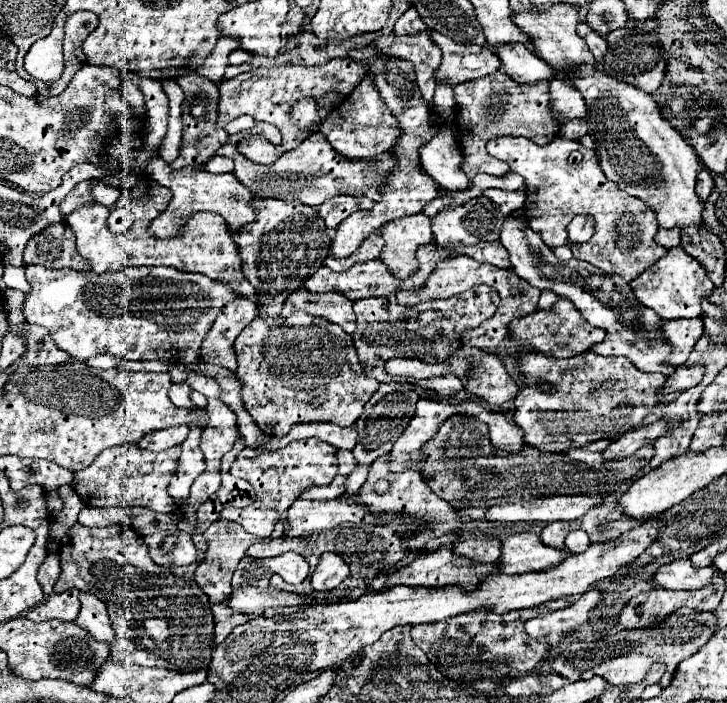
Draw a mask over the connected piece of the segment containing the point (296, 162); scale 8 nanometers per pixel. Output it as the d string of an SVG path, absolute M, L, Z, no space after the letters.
M314 132L298 148L284 152L274 164L264 166L256 162L240 162L240 140L240 134L230 136L226 146L222 146L216 154L230 156L234 160L234 176L258 198L278 198L284 202L302 202L308 206L316 206L336 194L352 194L368 196L376 202L380 198L378 186L386 182L388 172L396 166L396 158L390 152L378 156L376 160L346 160L336 154L336 150L326 142L322 132Z

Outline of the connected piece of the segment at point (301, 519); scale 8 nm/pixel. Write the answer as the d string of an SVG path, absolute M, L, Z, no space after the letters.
M352 498L328 500L328 502L310 502L296 500L288 508L288 530L284 530L282 538L296 538L316 532L328 532L330 528L342 522L364 522L364 524L384 524L380 518L368 514L362 506L358 506Z

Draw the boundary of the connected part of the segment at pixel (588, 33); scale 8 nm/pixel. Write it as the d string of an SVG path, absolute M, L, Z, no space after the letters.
M580 22L580 24L578 24L578 34L586 40L588 48L592 50L592 54L594 54L596 58L604 58L606 48L608 48L608 42L606 42L604 36L600 36L598 32L594 32L586 22Z

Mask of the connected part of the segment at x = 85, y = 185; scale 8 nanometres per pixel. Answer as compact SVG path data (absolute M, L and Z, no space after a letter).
M88 180L86 182L78 182L78 186L74 186L68 192L68 196L62 200L60 210L66 216L66 214L70 214L70 210L74 210L74 208L78 208L78 206L82 206L86 202L94 202L94 198L90 196L90 182Z

